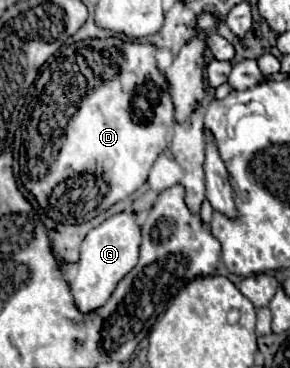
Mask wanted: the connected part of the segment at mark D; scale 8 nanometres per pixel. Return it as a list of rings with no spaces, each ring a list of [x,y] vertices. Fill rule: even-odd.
[[[120,37],[72,43],[72,71],[76,71],[76,79],[84,79],[84,83],[88,83],[88,91],[92,91],[92,95],[80,103],[76,119],[68,123],[64,143],[60,143],[60,151],[56,151],[56,159],[52,159],[52,167],[48,167],[48,175],[44,175],[44,183],[24,185],[34,193],[40,207],[60,223],[84,223],[142,187],[156,157],[166,149],[166,133],[174,123],[174,105],[168,81],[156,65],[156,47],[152,47],[152,43],[134,43]]]

